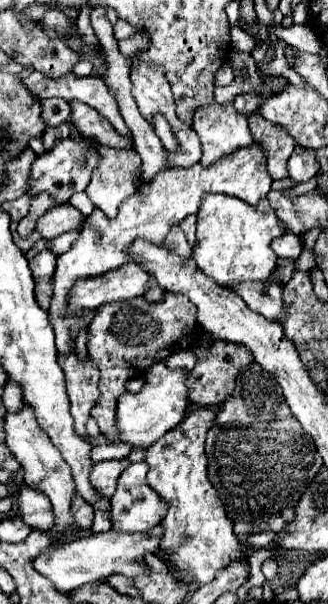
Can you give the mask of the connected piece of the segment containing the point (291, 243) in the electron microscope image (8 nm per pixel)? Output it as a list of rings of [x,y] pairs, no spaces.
[[[287,231],[287,233],[283,233],[281,237],[273,239],[271,247],[273,247],[273,251],[275,251],[279,257],[291,257],[293,261],[295,261],[295,259],[301,255],[301,251],[303,251],[303,247],[301,247],[301,243],[299,243],[299,237],[297,237],[295,233],[291,233],[291,231]]]

